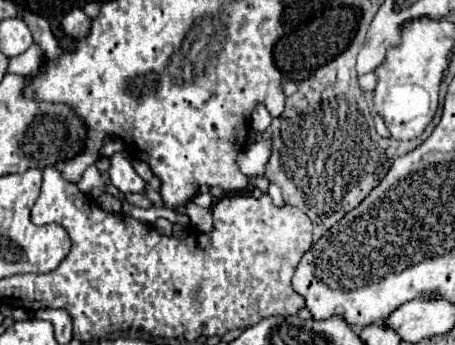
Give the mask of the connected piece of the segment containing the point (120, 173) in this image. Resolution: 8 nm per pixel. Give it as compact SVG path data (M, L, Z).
M121 150L113 156L109 156L111 160L111 166L109 166L109 176L111 176L111 184L119 190L119 192L139 192L143 194L143 188L145 188L145 182L143 178L133 170L131 166L131 158L129 158L129 152L127 150Z

